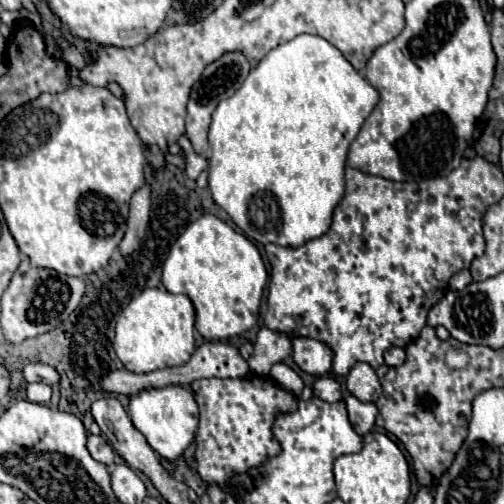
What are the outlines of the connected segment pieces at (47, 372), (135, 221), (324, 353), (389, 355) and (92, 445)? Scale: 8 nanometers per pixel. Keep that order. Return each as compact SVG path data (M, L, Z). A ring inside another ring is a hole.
M28 364L24 368L24 378L26 382L42 382L42 384L48 384L48 386L56 386L60 382L60 374L48 366L48 364Z
M142 186L130 202L130 216L128 216L128 230L120 242L120 254L126 258L130 256L142 242L150 220L150 186Z
M294 338L294 362L308 374L324 376L332 366L332 350L314 338Z
M392 346L392 348L388 348L388 350L384 352L384 362L386 362L388 366L400 366L400 364L404 362L404 356L406 356L404 348Z
M90 434L88 436L88 452L92 454L94 460L98 460L98 462L102 462L106 466L114 464L114 450L112 450L112 446L108 444L108 440L104 436Z

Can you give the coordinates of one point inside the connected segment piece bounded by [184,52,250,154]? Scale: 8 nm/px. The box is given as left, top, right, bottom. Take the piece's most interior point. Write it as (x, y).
(222, 78)

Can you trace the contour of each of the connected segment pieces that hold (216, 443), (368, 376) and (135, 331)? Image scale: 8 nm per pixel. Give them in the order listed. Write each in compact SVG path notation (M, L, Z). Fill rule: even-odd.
M250 374L250 378L194 380L190 390L200 406L200 426L194 450L196 472L204 486L220 486L238 494L240 486L230 486L232 476L248 474L252 468L260 468L280 454L280 444L272 436L272 426L278 414L296 410L296 396L284 390L272 376L260 374Z
M358 362L350 370L350 374L346 378L346 388L350 394L354 394L362 402L376 402L382 392L382 386L380 386L380 380L378 380L374 368L364 362Z
M146 288L118 316L114 350L126 370L146 374L168 366L182 366L196 350L195 309L188 296Z

